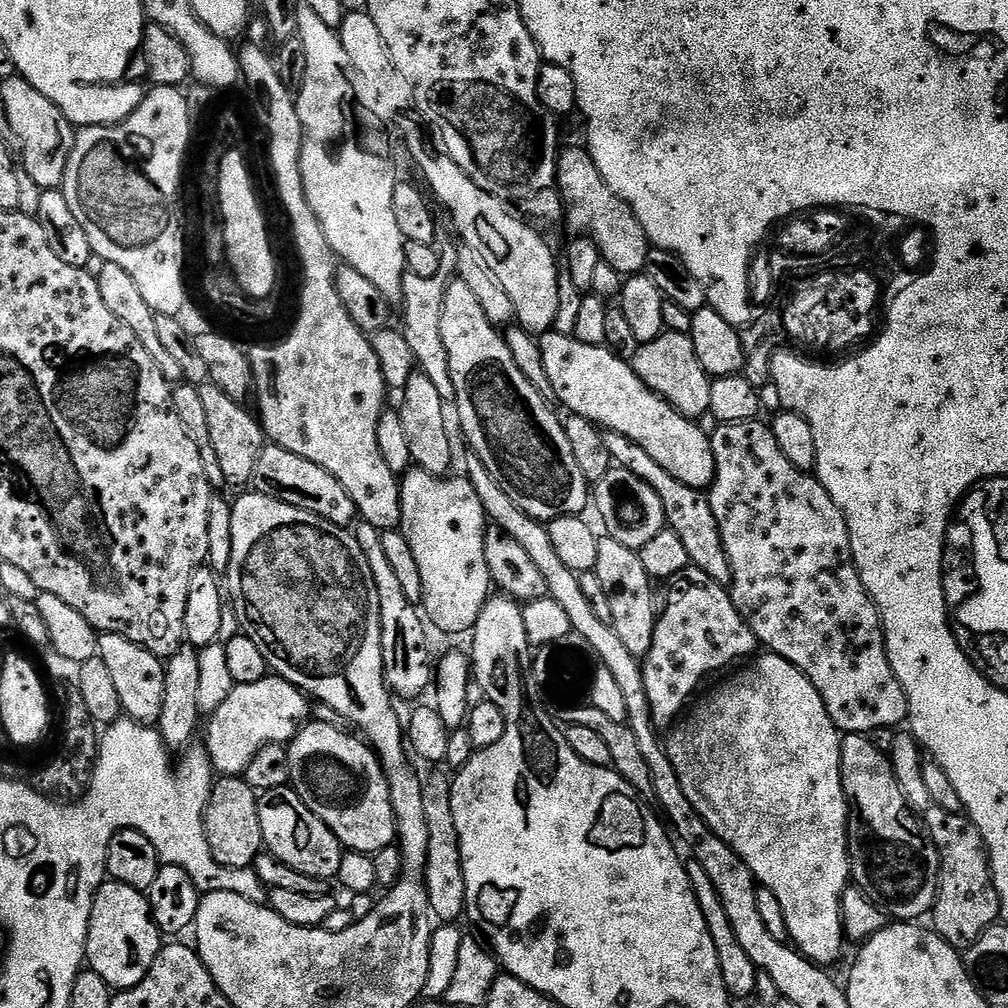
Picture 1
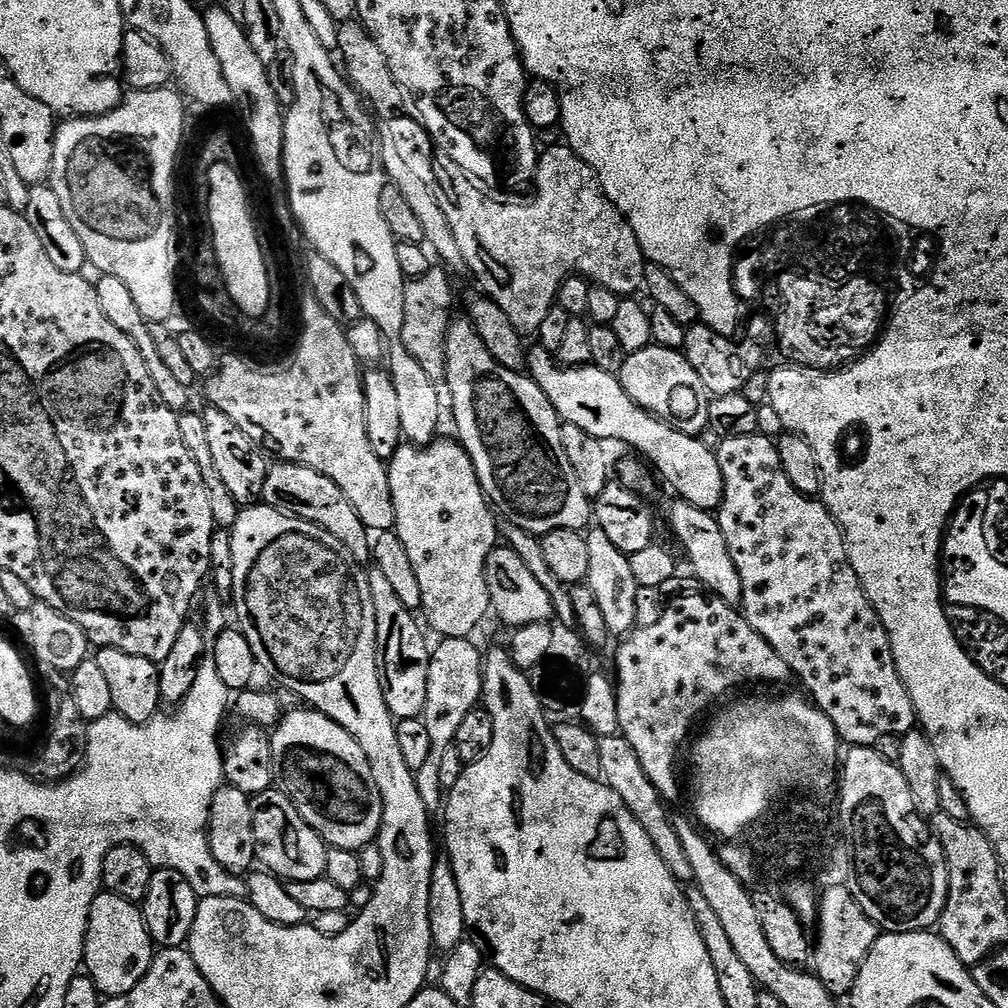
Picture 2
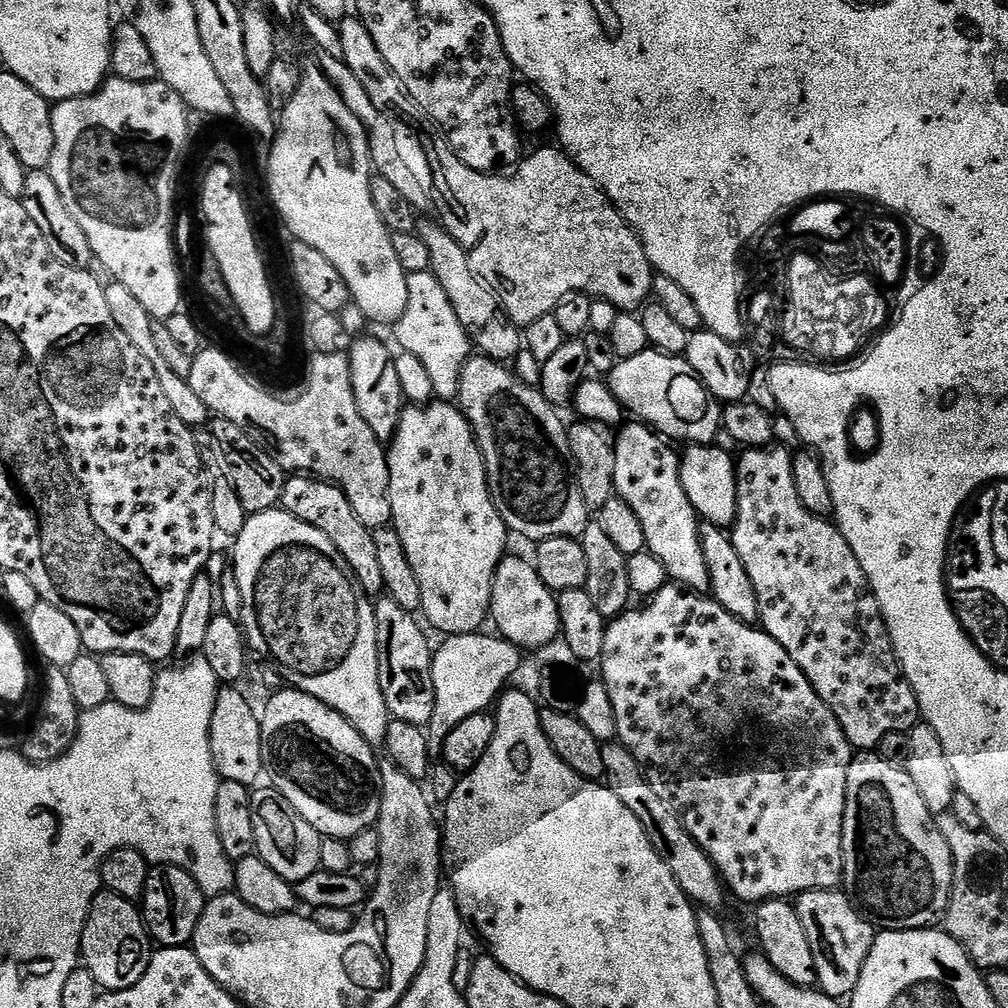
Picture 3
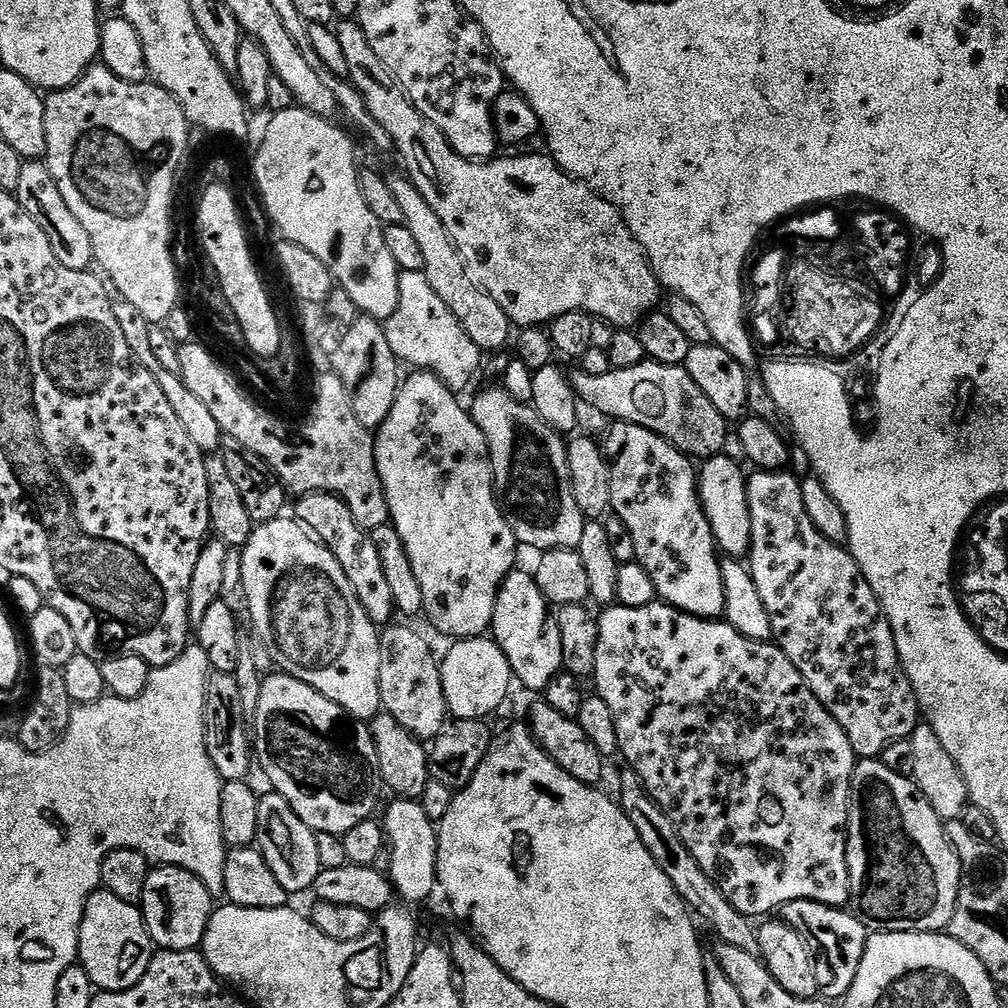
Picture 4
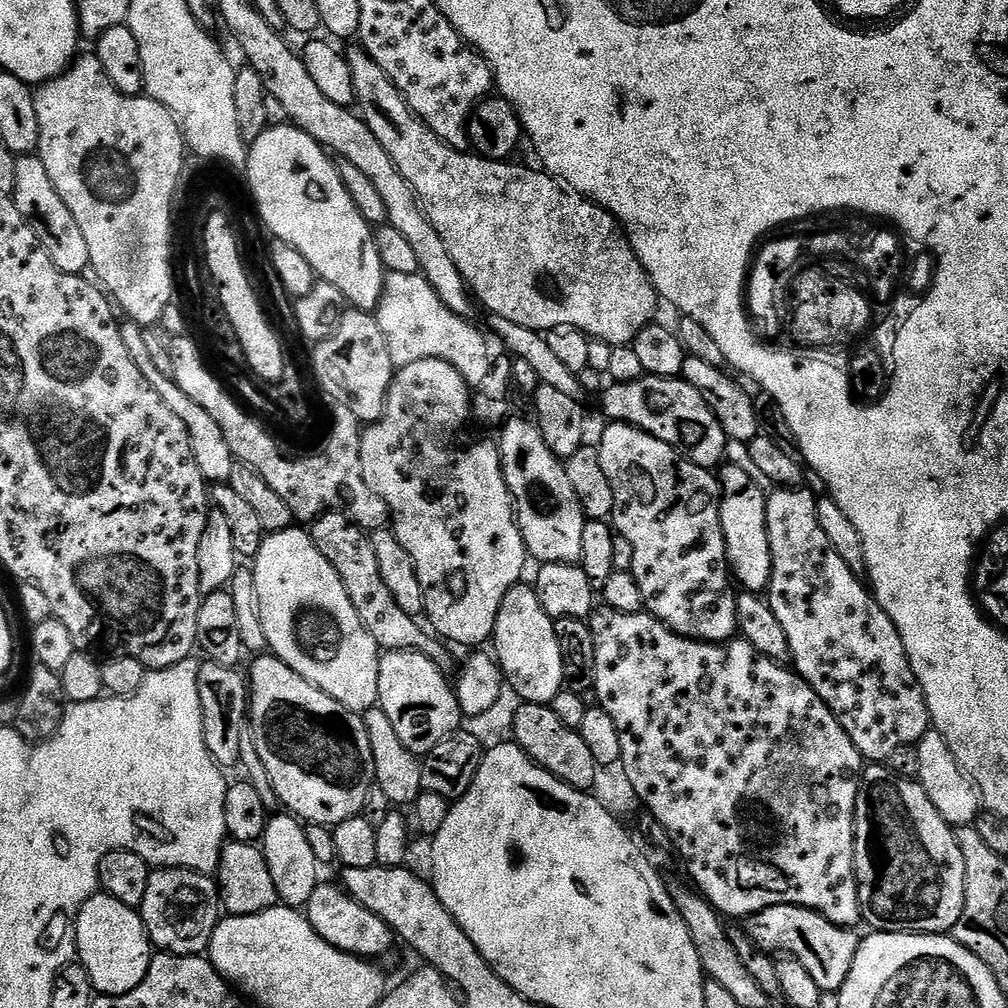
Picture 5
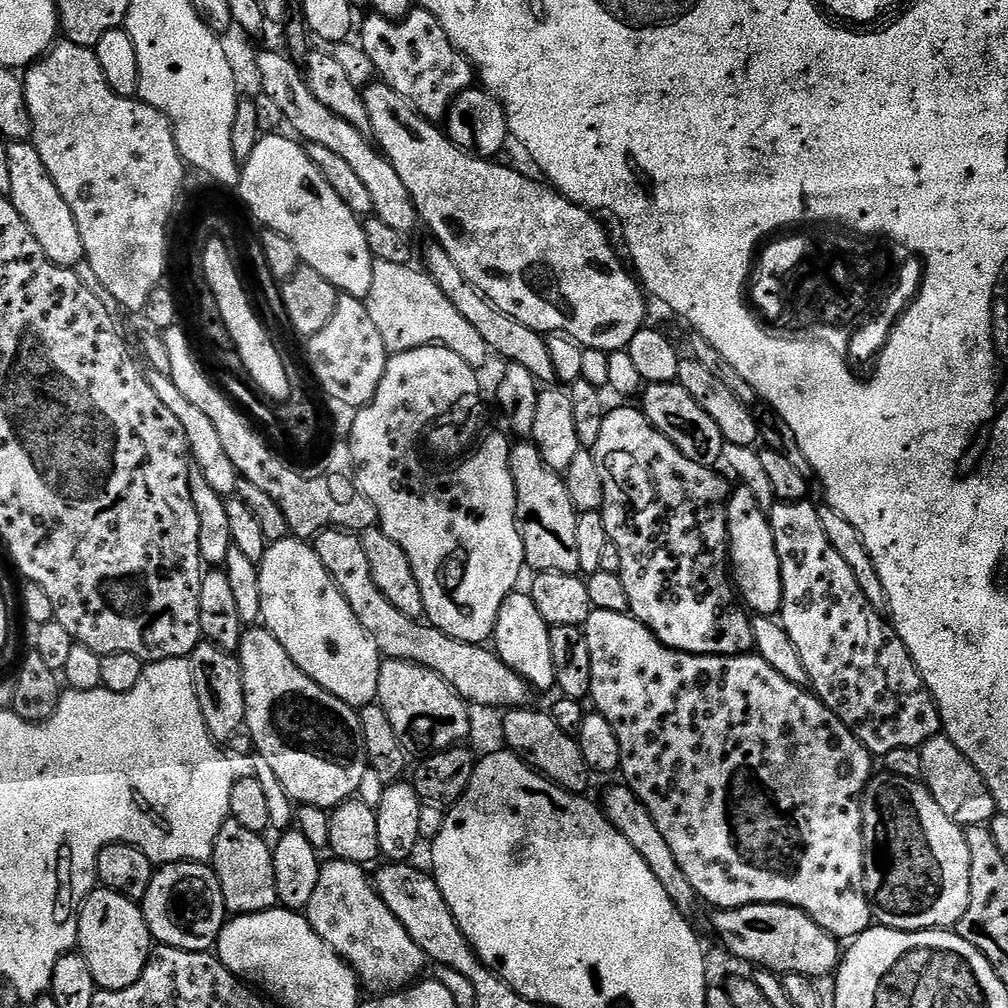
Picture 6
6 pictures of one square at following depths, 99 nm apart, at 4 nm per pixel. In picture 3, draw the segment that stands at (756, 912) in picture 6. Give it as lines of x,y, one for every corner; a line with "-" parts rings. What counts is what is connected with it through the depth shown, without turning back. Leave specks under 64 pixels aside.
814,890
801,892
794,900
798,918
806,926
806,938
810,938
810,950
814,950
816,984
819,991
837,998
851,997
858,986
862,966
878,935
877,929
860,915
855,904
843,891

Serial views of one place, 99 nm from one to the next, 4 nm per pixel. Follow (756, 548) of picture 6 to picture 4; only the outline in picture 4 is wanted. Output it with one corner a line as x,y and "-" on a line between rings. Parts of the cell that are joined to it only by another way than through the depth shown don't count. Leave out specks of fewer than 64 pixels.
723,454
709,456
703,464
704,469
701,467
698,472
698,491
719,551
725,557
747,557
752,547
752,515
748,505
746,472
740,469
741,465
737,461

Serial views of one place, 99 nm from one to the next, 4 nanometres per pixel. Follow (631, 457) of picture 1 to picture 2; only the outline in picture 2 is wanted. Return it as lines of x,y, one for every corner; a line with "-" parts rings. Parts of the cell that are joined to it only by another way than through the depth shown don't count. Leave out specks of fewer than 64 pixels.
675,499
668,512
670,526
679,542
686,547
688,558
699,580
707,587
709,593
716,595
732,607
743,603
742,580
737,566
730,556
726,538
722,535
719,519
707,509
694,506
682,499

